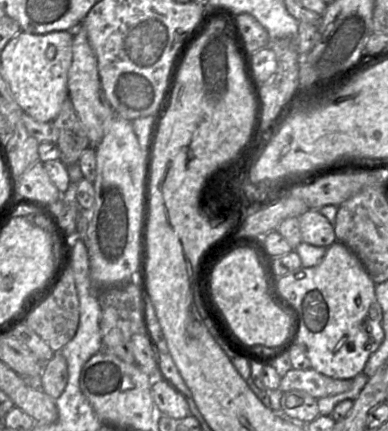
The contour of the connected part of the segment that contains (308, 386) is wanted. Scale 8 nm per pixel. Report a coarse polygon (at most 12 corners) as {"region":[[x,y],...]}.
{"region":[[313,368],[289,370],[284,393],[300,390],[316,399],[350,389],[352,380],[335,379]]}

